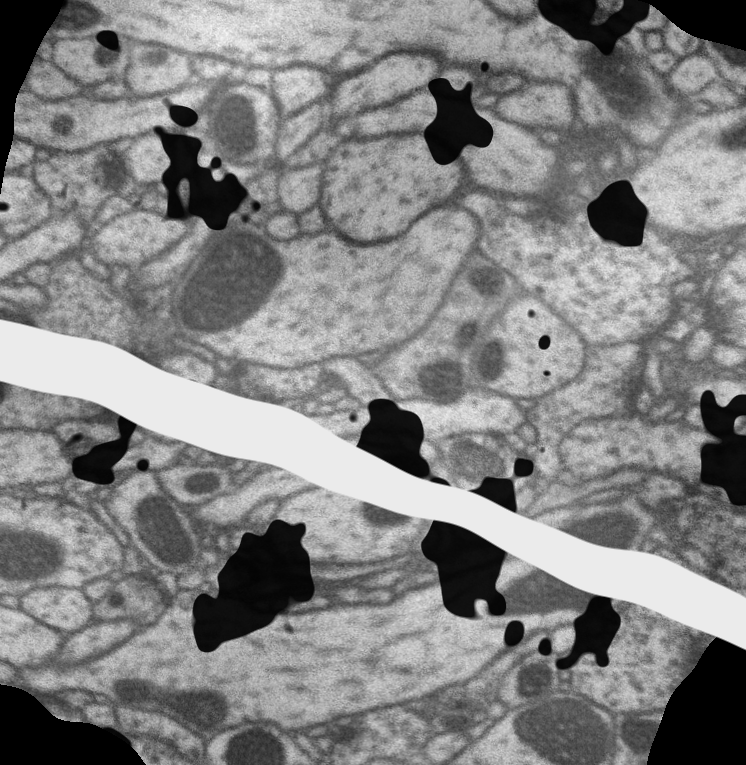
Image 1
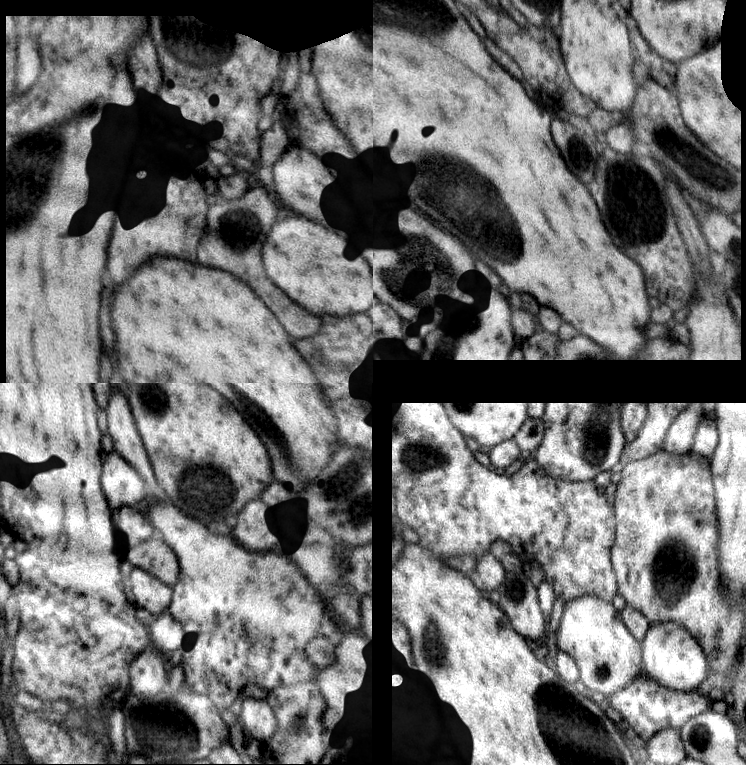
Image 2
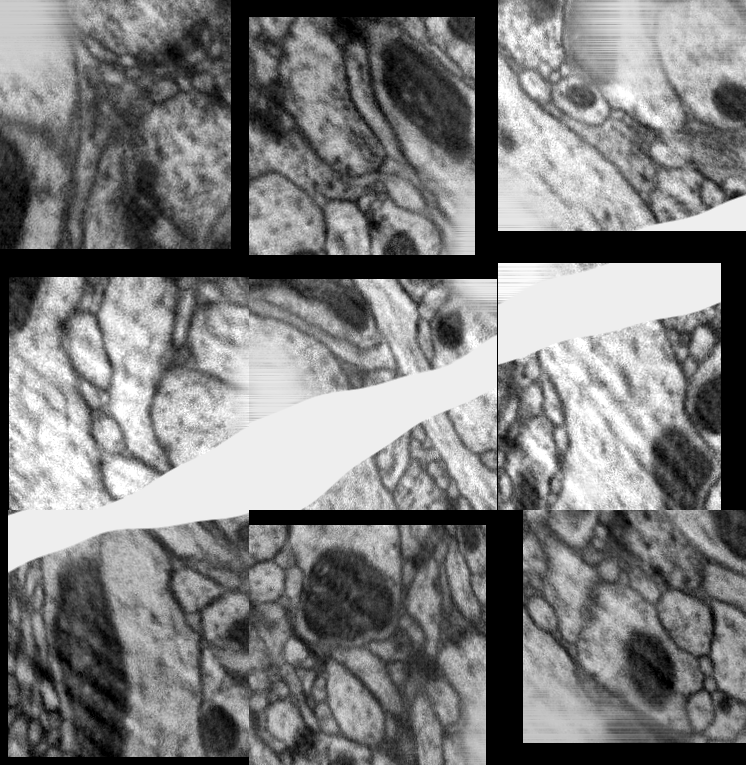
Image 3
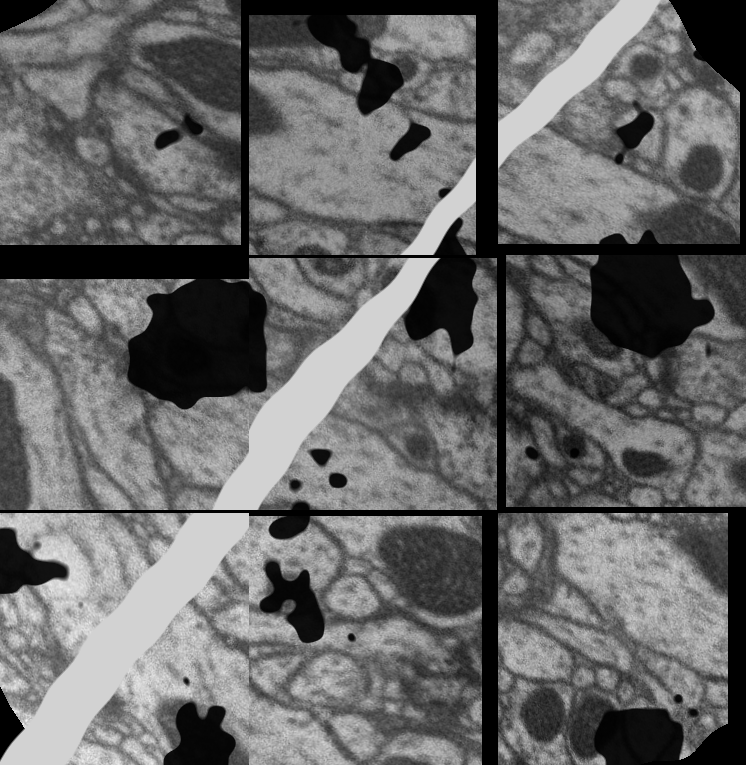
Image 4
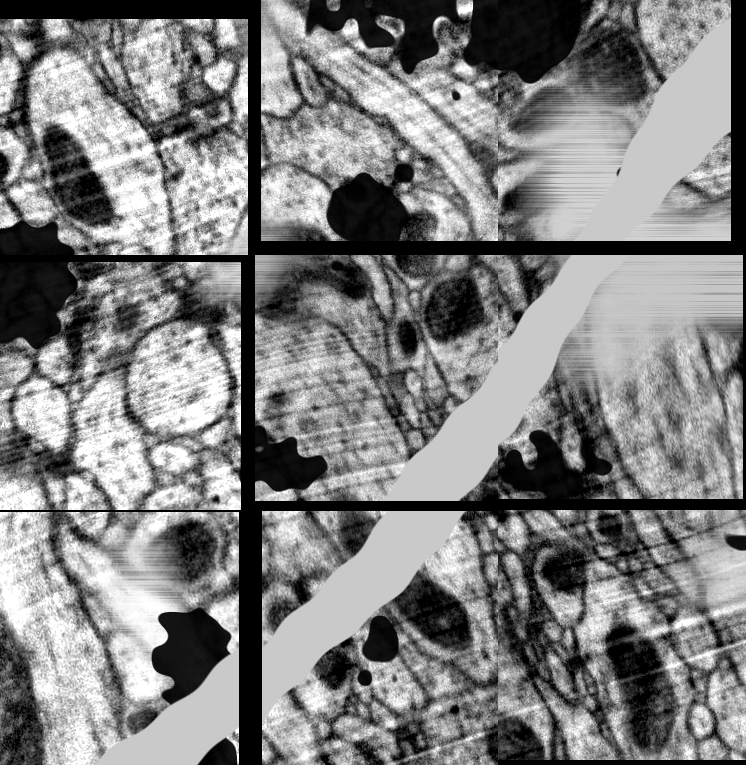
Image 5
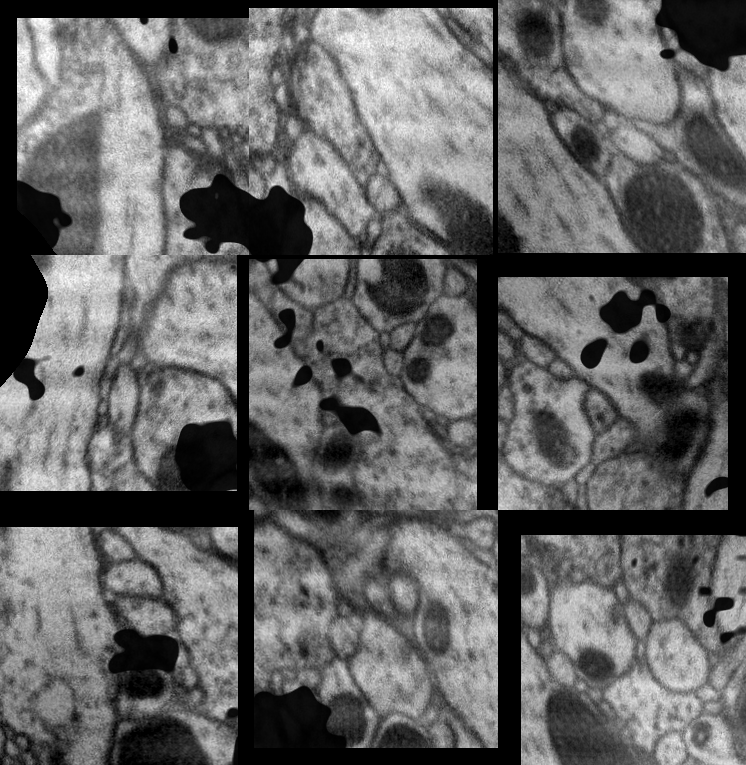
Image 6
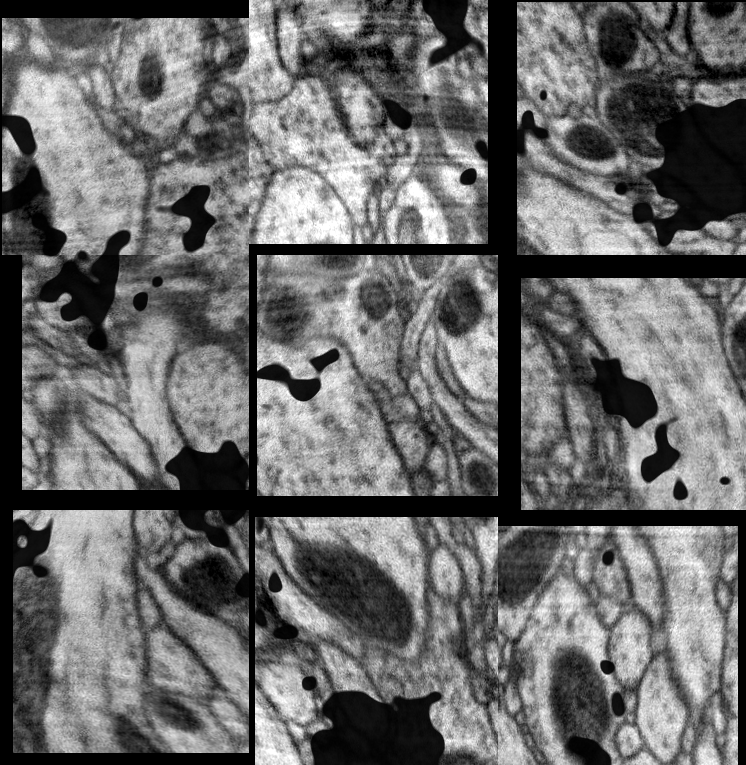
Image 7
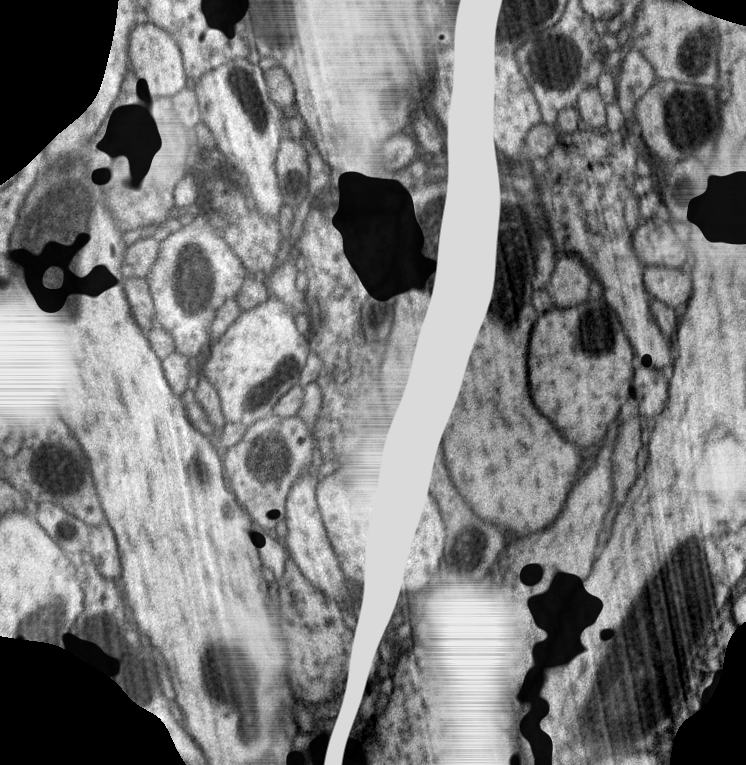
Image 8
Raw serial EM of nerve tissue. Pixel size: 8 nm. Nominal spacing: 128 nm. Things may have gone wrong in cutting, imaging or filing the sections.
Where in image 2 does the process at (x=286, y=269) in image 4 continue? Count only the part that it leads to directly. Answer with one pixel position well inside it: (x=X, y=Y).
(x=307, y=186)

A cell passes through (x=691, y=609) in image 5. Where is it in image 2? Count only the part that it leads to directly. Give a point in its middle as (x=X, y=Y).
(x=673, y=657)

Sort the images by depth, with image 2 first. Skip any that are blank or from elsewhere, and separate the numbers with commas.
2, 6, 8, 4, 3, 1, 7, 5

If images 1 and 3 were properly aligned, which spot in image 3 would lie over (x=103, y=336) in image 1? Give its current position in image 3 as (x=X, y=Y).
(x=438, y=693)

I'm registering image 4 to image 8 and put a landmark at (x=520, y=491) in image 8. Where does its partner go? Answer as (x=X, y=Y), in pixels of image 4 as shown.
(x=182, y=421)

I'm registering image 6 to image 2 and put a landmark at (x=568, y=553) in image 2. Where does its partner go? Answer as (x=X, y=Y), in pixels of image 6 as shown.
(x=577, y=554)

